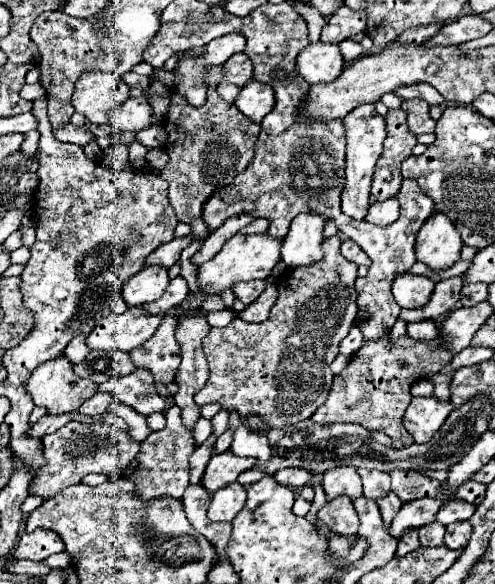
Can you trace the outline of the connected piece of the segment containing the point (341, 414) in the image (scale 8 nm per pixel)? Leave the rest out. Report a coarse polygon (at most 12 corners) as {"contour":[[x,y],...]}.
{"contour":[[440,336],[364,342],[336,376],[318,424],[356,422],[414,442],[412,384],[452,354]]}

